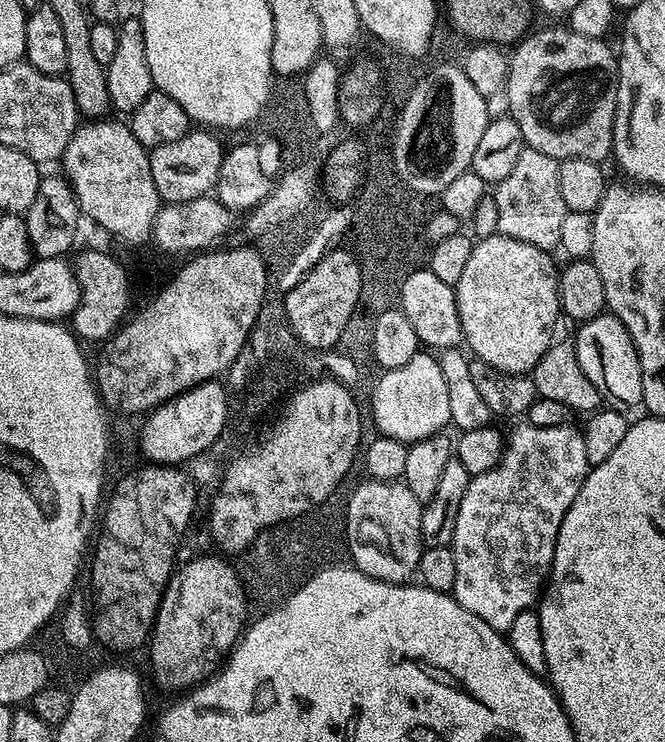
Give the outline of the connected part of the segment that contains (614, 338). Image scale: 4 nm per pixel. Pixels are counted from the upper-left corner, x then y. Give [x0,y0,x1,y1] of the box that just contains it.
[574,314,644,410]

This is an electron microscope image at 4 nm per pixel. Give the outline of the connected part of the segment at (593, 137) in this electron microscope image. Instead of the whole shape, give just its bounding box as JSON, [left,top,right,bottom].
[508,28,618,162]

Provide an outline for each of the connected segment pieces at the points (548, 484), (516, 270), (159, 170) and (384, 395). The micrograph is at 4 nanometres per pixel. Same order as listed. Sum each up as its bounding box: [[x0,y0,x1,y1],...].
[[450,422,590,633],[454,234,562,374],[149,130,226,204],[372,350,450,445]]

